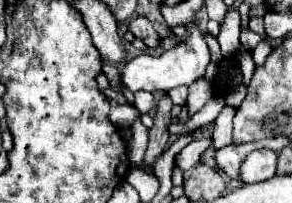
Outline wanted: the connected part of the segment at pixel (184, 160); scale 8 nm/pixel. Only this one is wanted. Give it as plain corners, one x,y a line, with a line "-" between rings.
207,138
207,140
191,142
189,146
185,146
185,148
175,156
175,162
179,164
179,168
181,168
183,172
189,172
189,170
199,162
199,158
201,158
203,150
205,150
209,144
211,144
211,140
209,140
209,138

